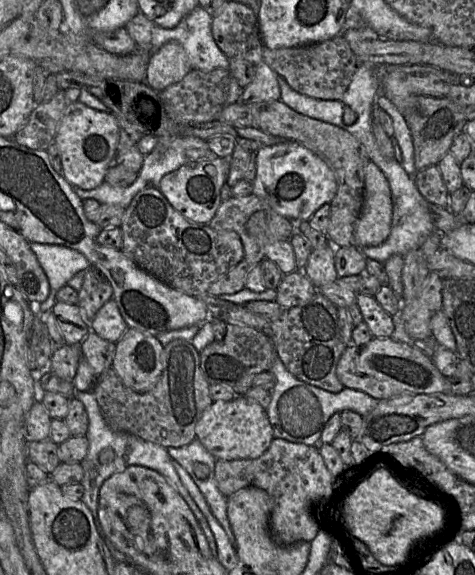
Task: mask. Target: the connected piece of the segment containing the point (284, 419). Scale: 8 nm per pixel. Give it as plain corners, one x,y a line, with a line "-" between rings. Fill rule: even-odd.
275,352
275,361
270,369
275,377
271,392
271,402
265,410
273,429
274,438
292,443
317,446
325,424
335,413
351,410
362,417
370,413
380,400
368,394
344,388
339,393
331,393
316,386
307,384
291,374

